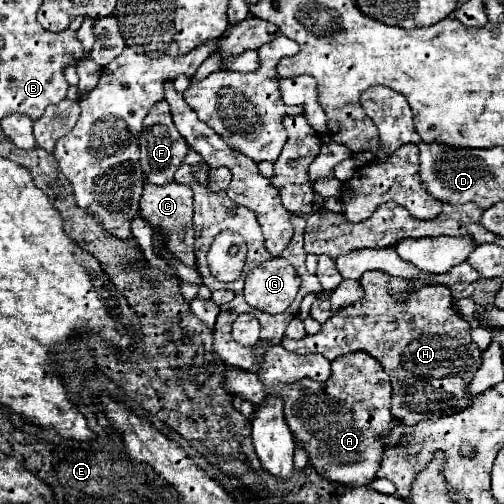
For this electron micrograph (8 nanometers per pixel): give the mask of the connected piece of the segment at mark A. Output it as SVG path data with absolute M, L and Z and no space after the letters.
M356 352L336 358L332 362L332 376L324 384L300 380L296 384L278 384L270 390L256 374L238 368L226 370L224 384L230 394L238 394L256 406L270 396L270 392L280 394L284 400L284 416L296 442L306 446L310 462L332 482L366 486L376 480L384 446L378 434L388 434L394 418L390 412L390 378L370 354Z

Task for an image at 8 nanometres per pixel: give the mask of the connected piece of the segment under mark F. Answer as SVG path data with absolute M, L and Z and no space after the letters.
M166 100L156 102L150 112L144 118L144 126L140 132L140 166L144 170L144 176L148 182L164 186L168 182L174 180L174 172L182 166L182 160L188 152L188 144L186 140L180 136L180 132L176 130L172 116L170 116L170 106Z

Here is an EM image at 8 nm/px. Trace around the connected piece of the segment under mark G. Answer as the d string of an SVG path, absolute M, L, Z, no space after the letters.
M272 258L248 272L244 298L256 310L280 314L296 298L300 284L300 276L288 260Z

